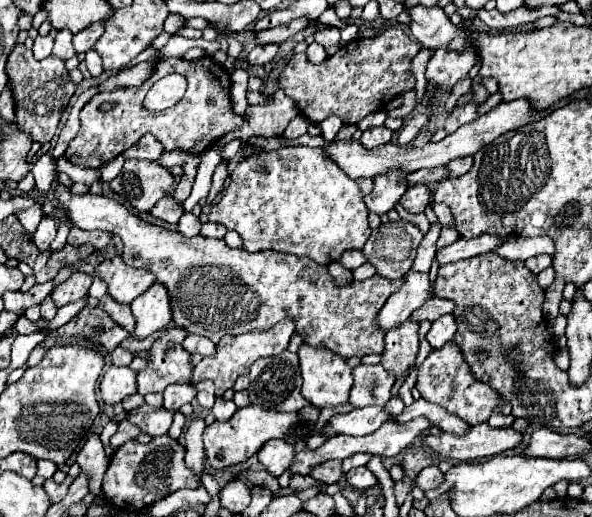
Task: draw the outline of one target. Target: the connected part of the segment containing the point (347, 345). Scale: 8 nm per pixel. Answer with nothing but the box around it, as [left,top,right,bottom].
[57,187,405,359]

